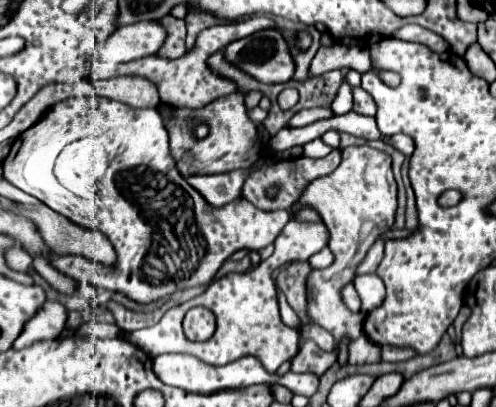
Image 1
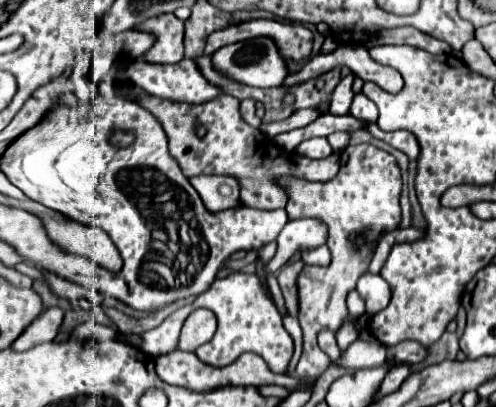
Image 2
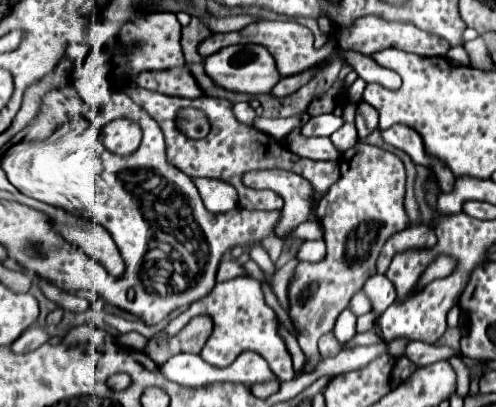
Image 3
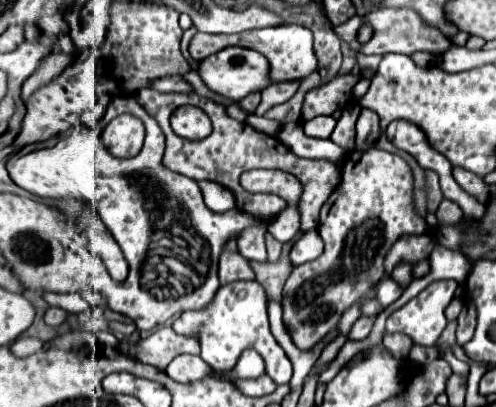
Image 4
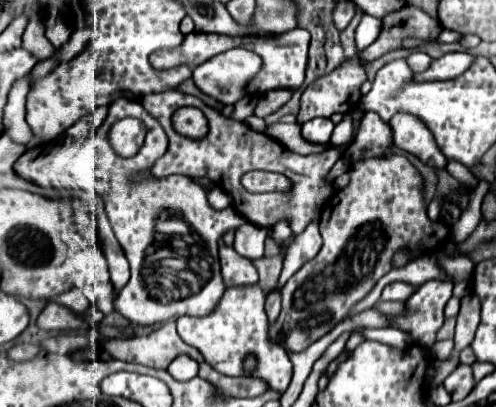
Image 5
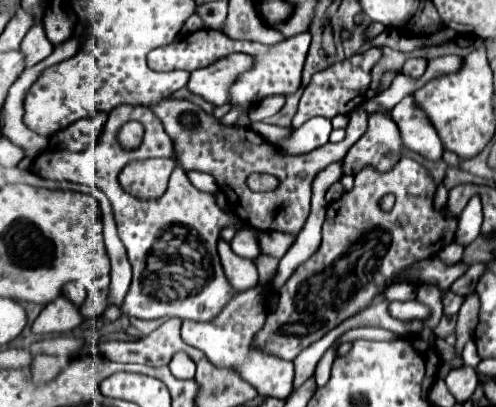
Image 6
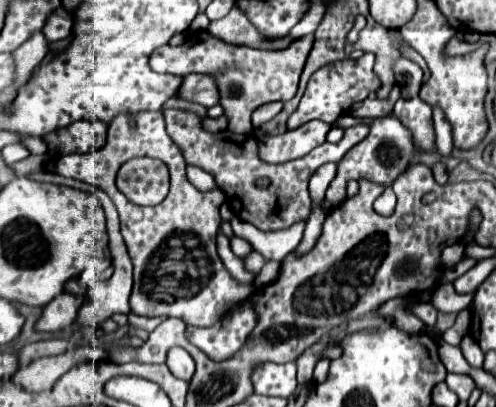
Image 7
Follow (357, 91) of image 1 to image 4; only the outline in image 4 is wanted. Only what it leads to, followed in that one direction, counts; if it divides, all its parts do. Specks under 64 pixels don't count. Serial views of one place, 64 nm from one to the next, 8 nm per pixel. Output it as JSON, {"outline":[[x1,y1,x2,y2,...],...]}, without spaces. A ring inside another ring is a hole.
{"outline":[[362,108,358,122,356,122,356,148,364,150,368,146,372,146,372,142,380,136,380,124,378,124,378,116,376,112]]}

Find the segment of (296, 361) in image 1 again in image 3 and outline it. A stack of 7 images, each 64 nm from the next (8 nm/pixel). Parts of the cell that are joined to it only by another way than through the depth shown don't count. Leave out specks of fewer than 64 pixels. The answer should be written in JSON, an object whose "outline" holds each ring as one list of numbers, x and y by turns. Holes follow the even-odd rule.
{"outline":[[356,144,354,148,346,150,340,158,340,178,336,184,330,186,330,190,314,204,314,188,308,180,294,172,284,172,284,170,260,170,260,172,248,172,244,174,244,184,252,188,268,188,278,192,284,198,284,220,280,220,280,228,276,228,276,236,284,232,284,228,290,228,290,224,300,224,310,218,310,214,316,214,320,218,320,224,324,228,324,240,328,254,324,262,320,264,298,264,296,276,292,276,290,284,290,318,298,330,298,344,302,352,306,354,306,366,304,372,312,372,318,362,320,362,320,352,318,352,318,338,326,332,332,332,336,318,340,316,342,310,348,308,348,300,360,290,360,284,368,276,374,274,374,264,376,258,384,246,384,242,394,234,400,232,408,226,408,216,404,212,404,186,406,186,406,172,402,160,386,152,378,146,370,144]]}

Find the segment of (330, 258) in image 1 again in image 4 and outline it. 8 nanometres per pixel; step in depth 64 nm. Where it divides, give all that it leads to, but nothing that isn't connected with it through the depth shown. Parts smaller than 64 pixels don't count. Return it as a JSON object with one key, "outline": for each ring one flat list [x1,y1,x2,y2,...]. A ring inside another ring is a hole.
{"outline":[[308,230,306,234,300,236,300,240,294,244,292,252,290,252,290,260,294,266,300,266,302,262,312,262,320,256,320,252,324,252,324,244,322,238,316,230]]}

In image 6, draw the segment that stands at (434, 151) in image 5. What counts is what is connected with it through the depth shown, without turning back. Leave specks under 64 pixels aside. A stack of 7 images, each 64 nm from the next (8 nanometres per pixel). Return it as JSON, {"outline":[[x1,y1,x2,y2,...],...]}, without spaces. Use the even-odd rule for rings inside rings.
{"outline":[[408,96,394,106,390,116,398,124,402,144,408,150,418,152,432,162,442,160,444,150,440,138,436,136,436,130,432,128,432,124,428,124,428,118,424,116,424,112,420,112,420,108,412,108,412,100,408,100]]}

